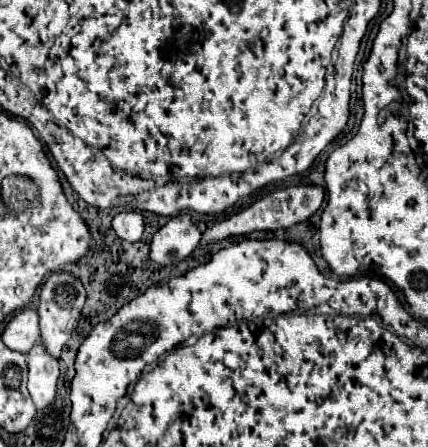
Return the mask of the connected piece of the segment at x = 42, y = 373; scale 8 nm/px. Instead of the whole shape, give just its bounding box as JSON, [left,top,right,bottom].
[28,342,58,412]

